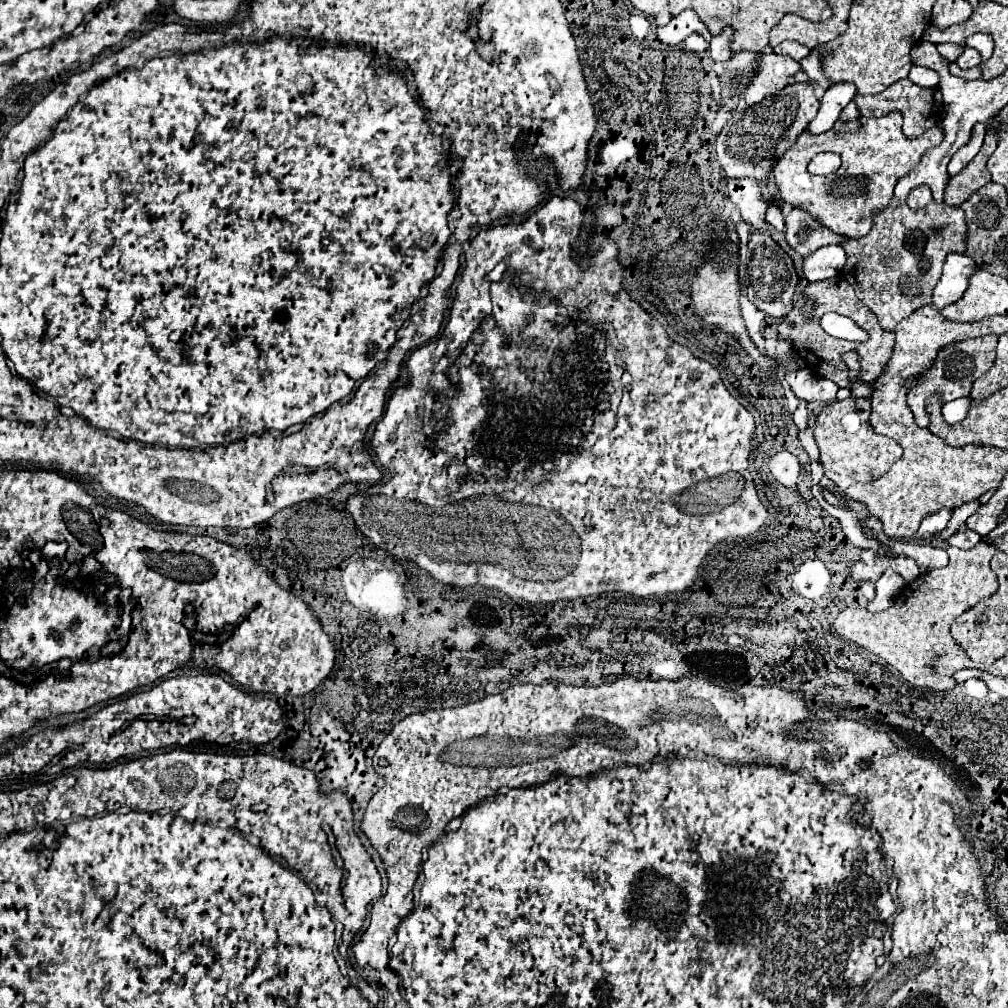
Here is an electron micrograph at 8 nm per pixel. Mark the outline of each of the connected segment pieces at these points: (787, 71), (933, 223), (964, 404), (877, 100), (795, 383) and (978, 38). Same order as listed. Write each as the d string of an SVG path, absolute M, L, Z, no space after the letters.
M765 55L759 61L759 71L753 79L753 85L749 85L745 91L747 105L757 105L765 97L781 91L783 87L789 85L789 79L799 71L801 65L787 55Z
M893 197L883 211L875 213L873 227L865 237L845 237L839 245L847 253L847 263L841 271L841 277L855 289L857 297L865 301L865 305L869 305L871 311L879 317L879 325L885 331L893 331L897 323L909 317L915 309L933 303L933 287L943 273L945 257L949 253L965 253L965 213L961 207L949 207L935 201L915 211Z
M963 397L963 399L957 399L957 401L945 403L945 407L943 407L945 421L949 425L955 425L961 419L965 419L967 417L967 411L969 411L969 403L971 403L971 397Z
M901 79L877 95L855 95L853 101L857 103L863 117L883 117L891 111L899 111L903 115L903 133L909 137L919 137L927 129L935 127L937 121L941 119L941 111L943 111L939 91L921 89L921 87L913 85L909 79Z
M799 369L797 373L787 375L785 381L801 401L831 403L839 391L839 387L833 385L833 381L817 379L809 369Z
M983 33L971 35L971 37L967 39L967 43L965 43L965 45L967 45L967 47L977 49L977 51L981 53L983 61L987 61L987 59L989 59L989 55L993 53L993 39L991 39L989 35L983 35Z

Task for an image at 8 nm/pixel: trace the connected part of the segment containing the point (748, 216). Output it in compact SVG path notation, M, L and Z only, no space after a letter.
M753 177L729 179L727 187L729 187L729 199L737 205L741 219L759 231L769 229L769 225L765 223L767 203L761 199L759 181Z

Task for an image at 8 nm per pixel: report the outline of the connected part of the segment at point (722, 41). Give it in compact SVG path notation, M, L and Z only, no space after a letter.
M719 35L719 37L711 39L711 43L709 43L709 57L713 61L719 61L719 63L727 63L731 59L729 37L727 35Z

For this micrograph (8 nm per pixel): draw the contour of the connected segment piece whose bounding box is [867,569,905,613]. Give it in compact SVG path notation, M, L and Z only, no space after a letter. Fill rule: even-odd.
M887 569L887 571L879 577L879 581L875 583L875 599L867 605L867 609L869 609L871 613L885 611L885 609L891 605L891 599L903 589L903 585L905 585L903 577L901 577L899 573L895 573L895 571Z

